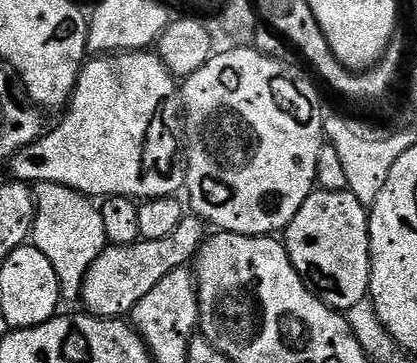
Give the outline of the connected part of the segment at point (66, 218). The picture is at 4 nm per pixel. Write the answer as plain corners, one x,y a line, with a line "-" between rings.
55,183
37,184
36,202
38,208
34,214
32,246
40,249
40,253
44,253
48,261
52,261
63,300
77,300
82,294
84,277
92,261
96,261
96,257
100,257
102,250
108,246
104,233
104,217
93,198

